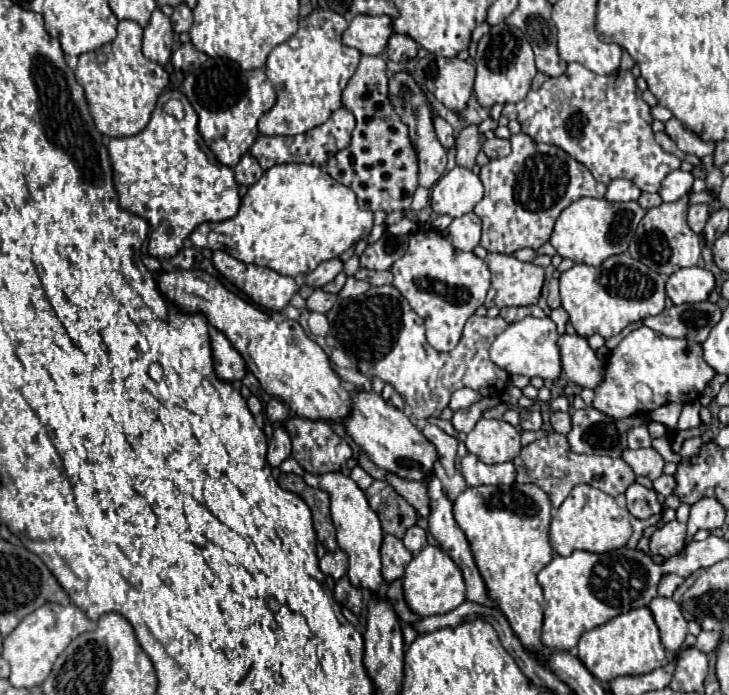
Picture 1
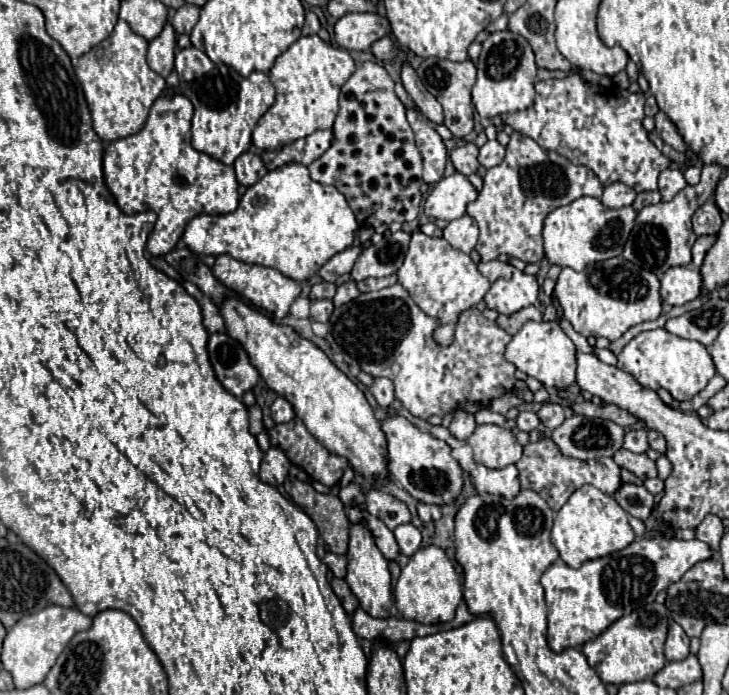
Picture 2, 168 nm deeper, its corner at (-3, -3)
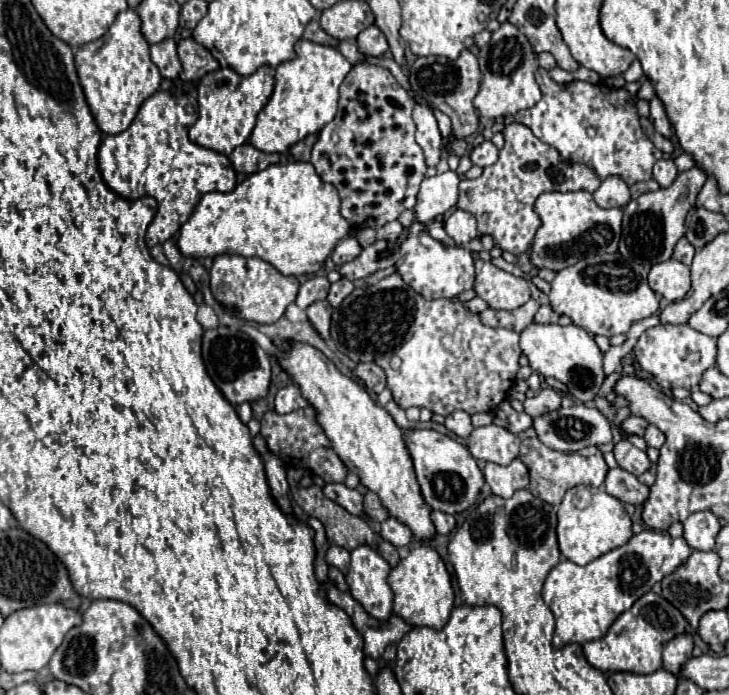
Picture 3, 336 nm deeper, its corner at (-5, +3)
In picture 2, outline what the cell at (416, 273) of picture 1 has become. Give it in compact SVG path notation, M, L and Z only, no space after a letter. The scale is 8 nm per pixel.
M414 232L408 254L402 268L396 272L398 284L408 290L412 300L432 318L440 320L440 328L434 332L438 344L448 346L454 336L454 324L458 314L476 306L490 288L490 282L478 272L472 258L452 248L444 238L430 238L424 232Z

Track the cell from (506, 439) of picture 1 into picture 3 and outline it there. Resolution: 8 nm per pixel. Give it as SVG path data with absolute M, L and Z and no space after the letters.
M496 424L474 428L468 436L468 450L476 460L510 464L518 456L520 438Z

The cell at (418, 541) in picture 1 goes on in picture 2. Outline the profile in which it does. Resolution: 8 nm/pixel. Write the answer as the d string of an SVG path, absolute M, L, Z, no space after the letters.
M400 524L398 528L394 528L394 536L400 552L406 556L412 556L420 548L422 536L420 536L420 530L412 524Z

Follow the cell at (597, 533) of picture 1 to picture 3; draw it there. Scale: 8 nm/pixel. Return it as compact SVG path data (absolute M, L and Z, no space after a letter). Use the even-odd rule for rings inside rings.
M576 486L566 492L566 496L558 508L556 532L558 532L560 552L574 564L584 566L584 564L596 560L598 556L602 556L618 546L624 546L632 538L632 522L618 498L610 496L608 492L604 492L600 488ZM584 492L588 492L588 498L582 502ZM576 500L580 500L580 504L576 504Z

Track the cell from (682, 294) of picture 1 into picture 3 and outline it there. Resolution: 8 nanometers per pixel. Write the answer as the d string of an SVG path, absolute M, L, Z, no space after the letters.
M670 258L668 262L652 266L648 282L656 294L664 296L670 302L684 298L684 294L690 290L690 266L682 264L676 258Z

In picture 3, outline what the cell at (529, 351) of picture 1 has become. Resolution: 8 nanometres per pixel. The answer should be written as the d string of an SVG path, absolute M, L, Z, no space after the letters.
M532 322L520 332L520 348L524 356L530 362L530 368L542 376L552 376L560 382L564 382L570 388L570 394L580 400L588 402L594 400L598 394L602 382L604 382L604 372L602 372L602 352L596 346L594 338L584 330L574 324L570 326L560 326L560 324L536 324Z

